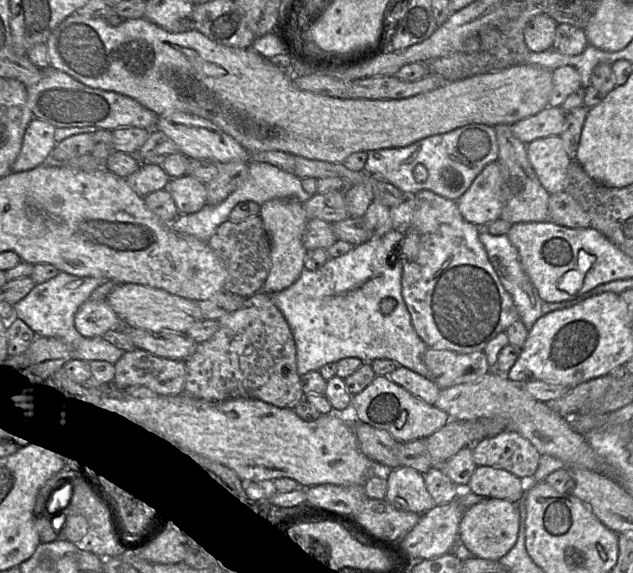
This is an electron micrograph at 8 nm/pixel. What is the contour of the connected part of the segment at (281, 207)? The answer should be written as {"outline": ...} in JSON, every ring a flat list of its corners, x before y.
{"outline":[[272,199,263,203,259,213,270,240,271,268,263,286,267,294,280,292,292,285,304,269,306,248,303,236,309,221,303,203,296,200]]}

